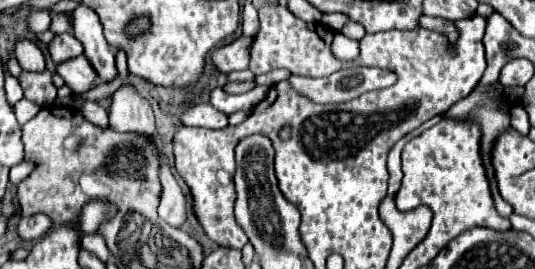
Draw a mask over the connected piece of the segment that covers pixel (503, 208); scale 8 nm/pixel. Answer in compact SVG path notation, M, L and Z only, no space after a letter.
M495 84L491 88L475 88L467 98L459 100L457 104L453 104L451 110L447 110L447 116L453 116L453 118L457 118L457 116L459 118L473 116L473 118L479 120L482 133L481 158L483 166L485 166L485 171L487 167L486 174L494 204L501 216L509 218L509 214L513 212L513 208L511 208L509 202L505 202L501 198L491 161L491 151L497 136L511 126L509 124L509 114L505 114L505 112L497 110L497 106L493 106L493 104L497 104L497 98L501 98L501 94L503 94L503 88L499 88L499 84Z

